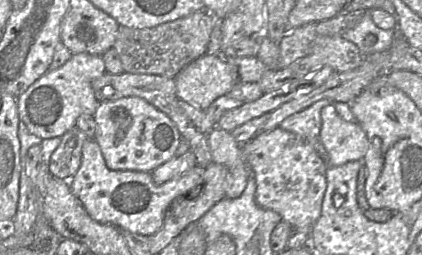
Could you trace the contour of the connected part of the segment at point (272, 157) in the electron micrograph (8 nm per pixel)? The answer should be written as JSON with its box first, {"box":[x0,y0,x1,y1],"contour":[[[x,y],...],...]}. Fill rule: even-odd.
{"box":[242,127,328,229],"contour":[[[276,127],[260,131],[242,144],[244,160],[256,181],[255,201],[265,209],[277,212],[293,229],[312,228],[321,215],[326,190],[328,164],[314,146],[295,133]]]}

